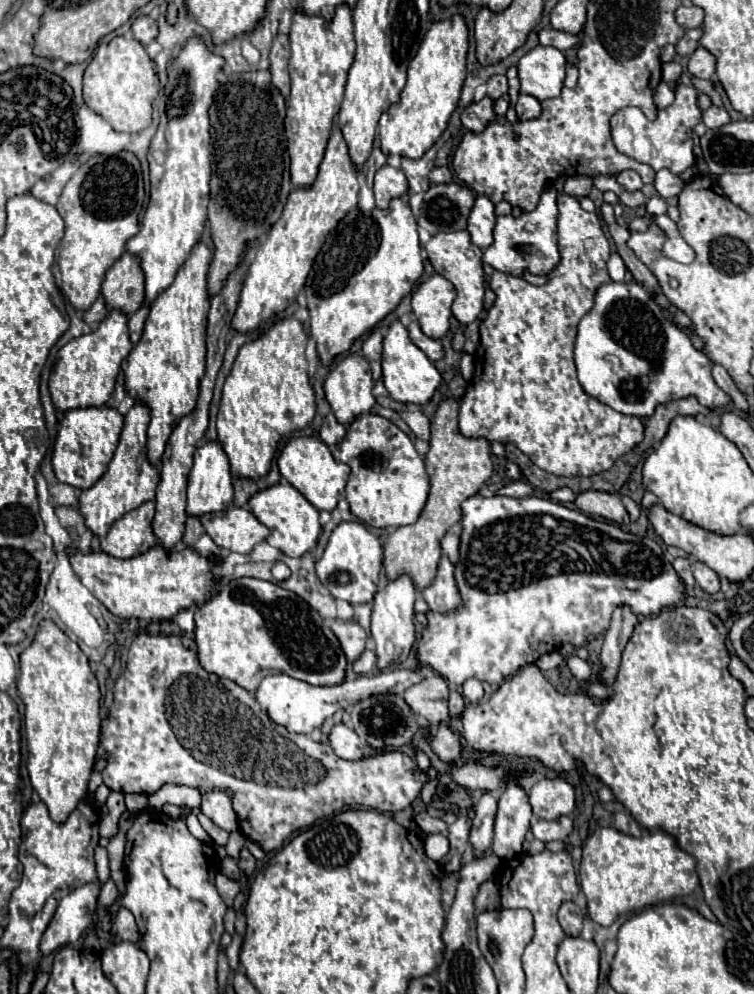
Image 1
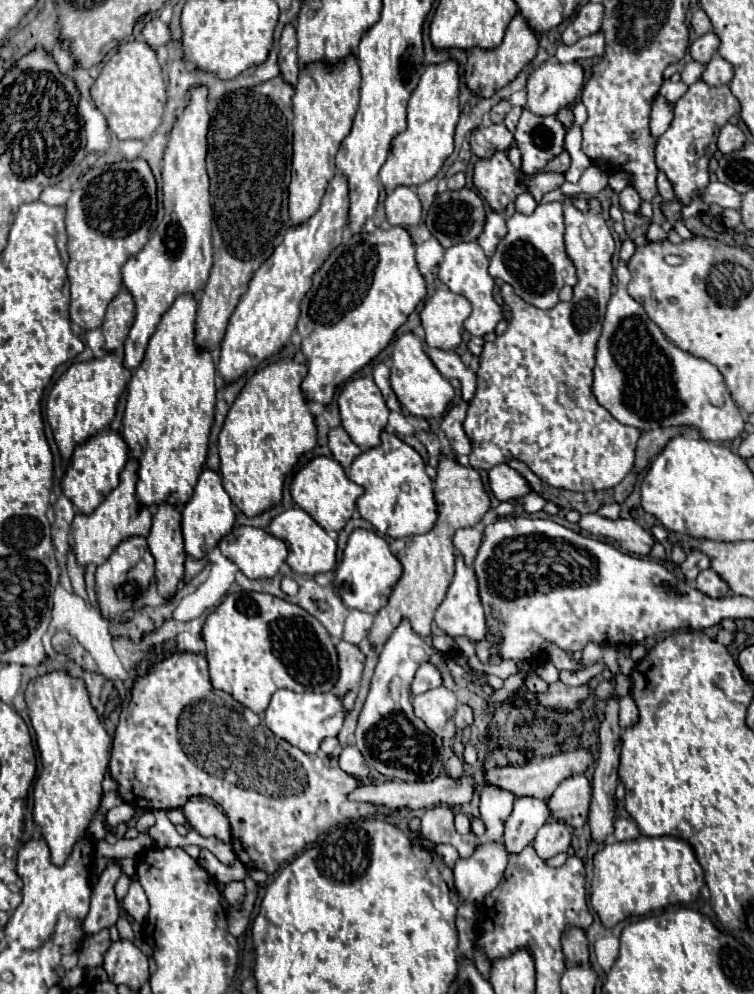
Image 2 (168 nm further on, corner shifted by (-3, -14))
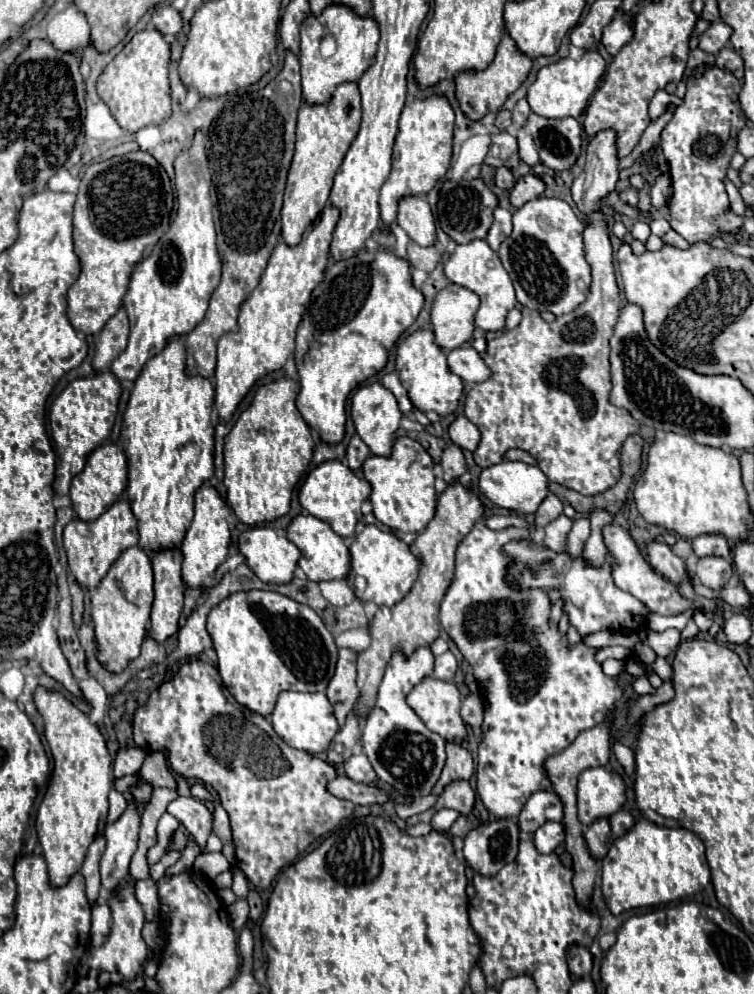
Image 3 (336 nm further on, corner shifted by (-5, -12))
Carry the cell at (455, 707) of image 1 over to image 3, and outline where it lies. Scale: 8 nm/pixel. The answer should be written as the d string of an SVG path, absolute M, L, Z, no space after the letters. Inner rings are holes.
M469 694L461 704L461 718L465 724L477 728L483 724L483 704L479 694Z

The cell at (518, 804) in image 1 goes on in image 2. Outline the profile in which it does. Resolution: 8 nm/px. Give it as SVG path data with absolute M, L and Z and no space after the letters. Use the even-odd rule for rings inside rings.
M517 798L509 820L505 822L505 846L507 852L521 852L529 846L537 830L551 818L551 810L545 800Z

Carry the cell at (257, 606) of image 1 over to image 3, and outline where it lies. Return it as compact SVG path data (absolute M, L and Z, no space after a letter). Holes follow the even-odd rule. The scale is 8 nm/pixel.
M265 590L235 592L209 612L207 632L217 652L217 668L223 686L233 694L233 698L239 704L261 716L269 716L273 712L279 692L283 690L325 692L329 680L333 678L335 664L337 664L337 646L333 642L331 632L325 628L323 620L315 610L283 594L265 592Z

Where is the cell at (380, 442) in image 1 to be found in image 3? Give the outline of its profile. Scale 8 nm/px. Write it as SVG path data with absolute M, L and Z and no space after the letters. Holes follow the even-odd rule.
M397 438L393 452L387 458L371 454L363 462L363 476L373 486L369 502L379 522L399 532L421 532L435 514L437 494L433 488L433 460L427 450L413 438Z

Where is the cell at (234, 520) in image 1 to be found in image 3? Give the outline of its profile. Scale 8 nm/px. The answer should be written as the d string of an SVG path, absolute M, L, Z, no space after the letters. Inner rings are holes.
M265 526L247 528L237 540L237 550L261 582L287 584L301 556L299 548L285 536Z

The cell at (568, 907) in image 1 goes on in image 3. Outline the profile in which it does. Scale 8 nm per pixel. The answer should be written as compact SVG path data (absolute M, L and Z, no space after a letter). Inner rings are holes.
M571 944L567 950L567 960L569 960L569 970L573 972L573 976L577 978L589 976L591 966L593 966L593 956L585 946Z

